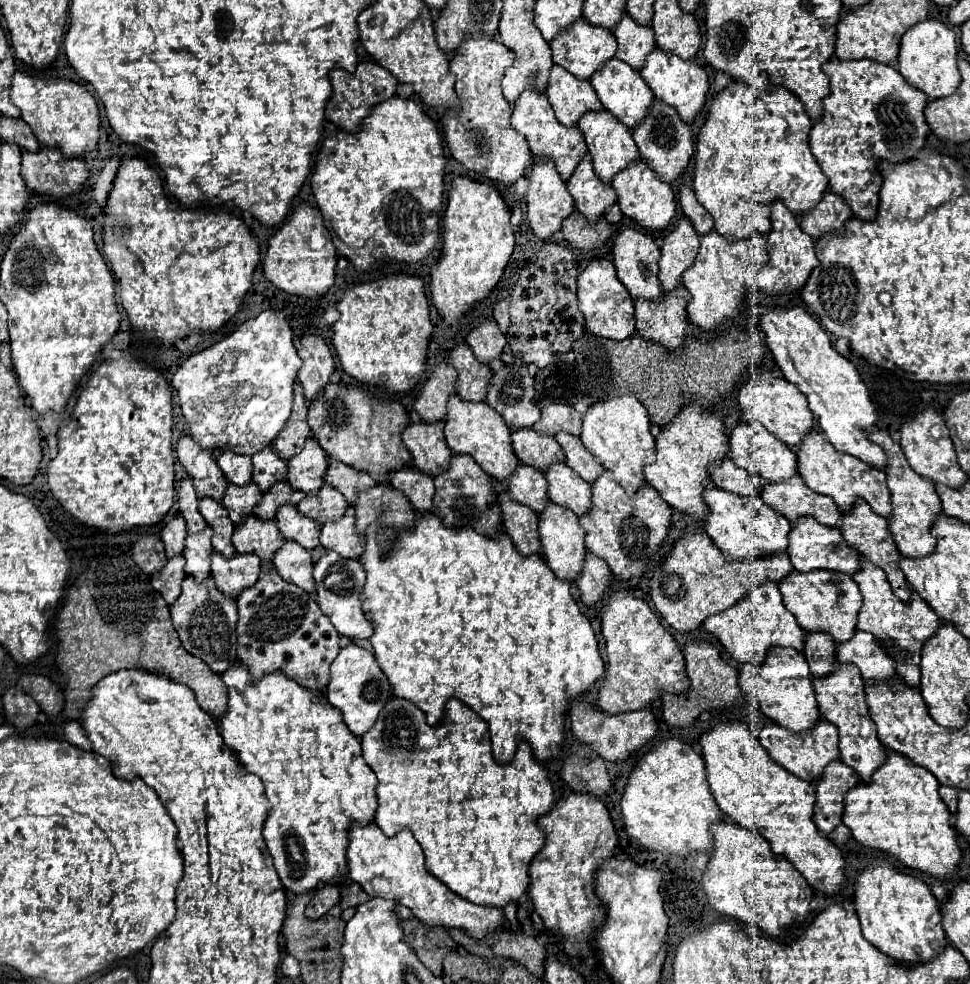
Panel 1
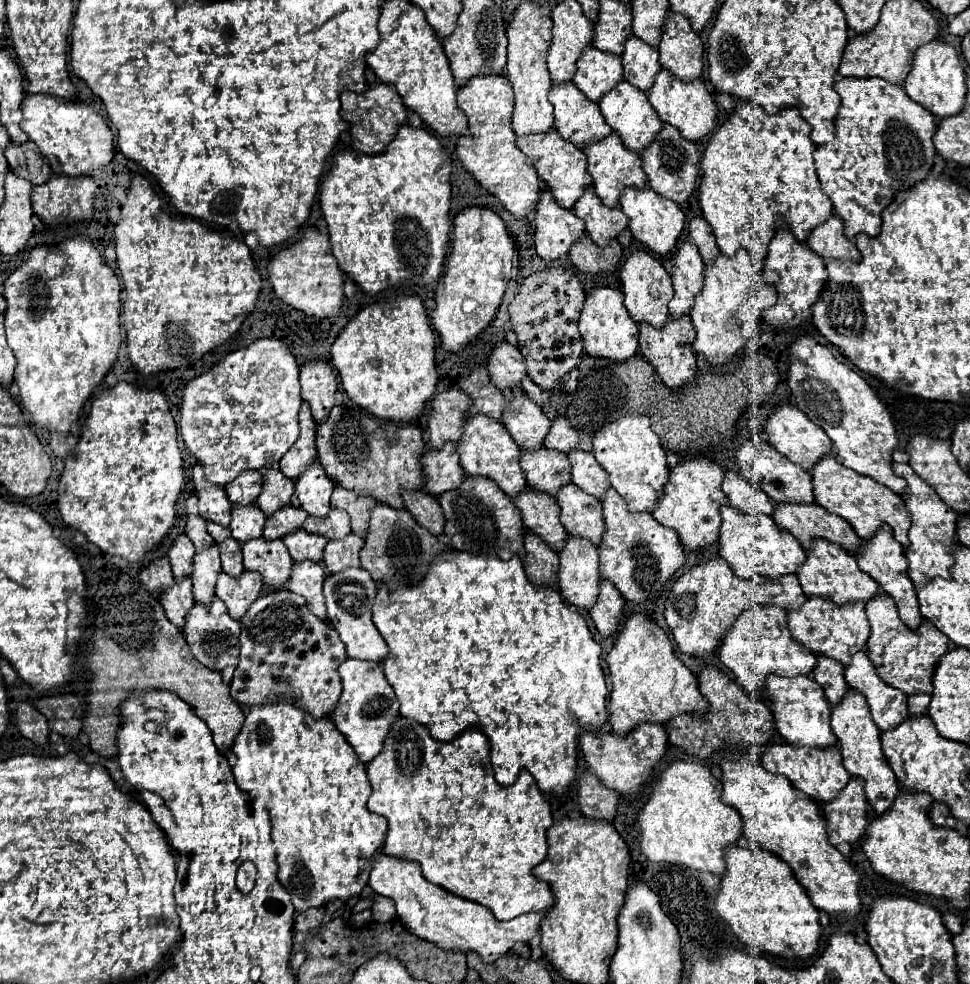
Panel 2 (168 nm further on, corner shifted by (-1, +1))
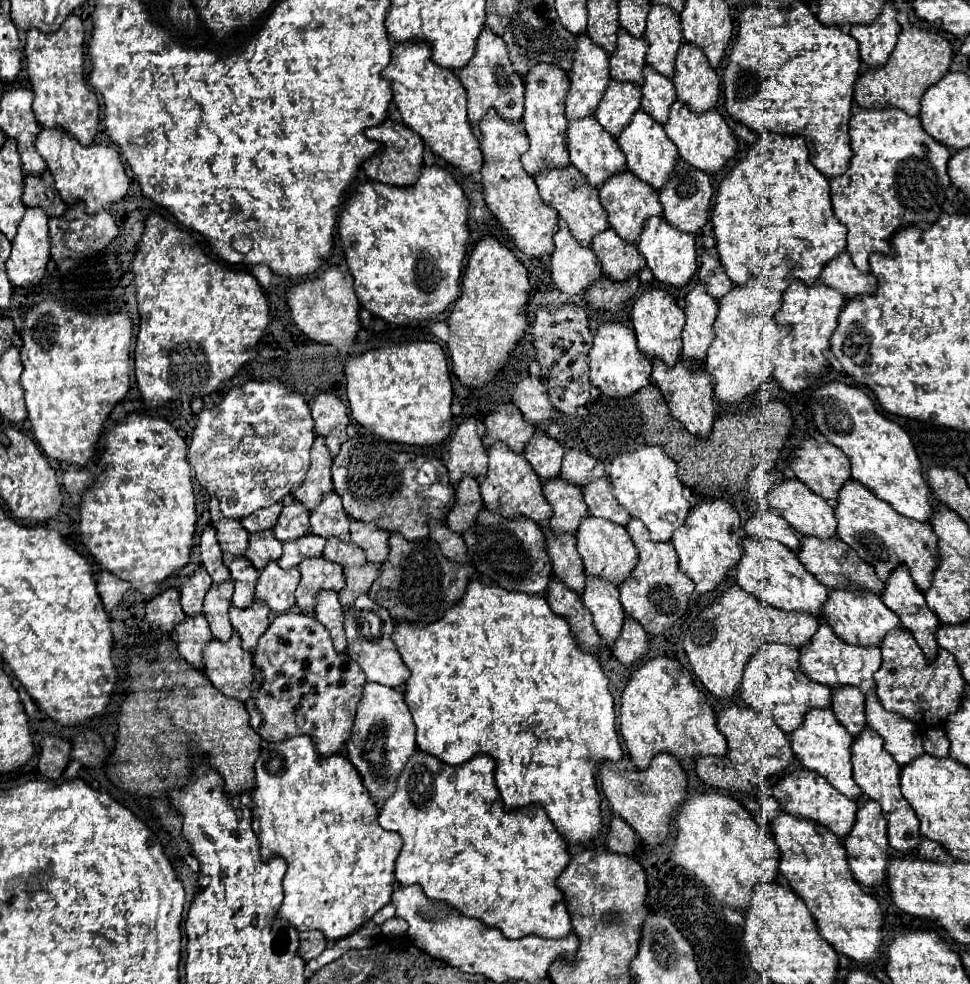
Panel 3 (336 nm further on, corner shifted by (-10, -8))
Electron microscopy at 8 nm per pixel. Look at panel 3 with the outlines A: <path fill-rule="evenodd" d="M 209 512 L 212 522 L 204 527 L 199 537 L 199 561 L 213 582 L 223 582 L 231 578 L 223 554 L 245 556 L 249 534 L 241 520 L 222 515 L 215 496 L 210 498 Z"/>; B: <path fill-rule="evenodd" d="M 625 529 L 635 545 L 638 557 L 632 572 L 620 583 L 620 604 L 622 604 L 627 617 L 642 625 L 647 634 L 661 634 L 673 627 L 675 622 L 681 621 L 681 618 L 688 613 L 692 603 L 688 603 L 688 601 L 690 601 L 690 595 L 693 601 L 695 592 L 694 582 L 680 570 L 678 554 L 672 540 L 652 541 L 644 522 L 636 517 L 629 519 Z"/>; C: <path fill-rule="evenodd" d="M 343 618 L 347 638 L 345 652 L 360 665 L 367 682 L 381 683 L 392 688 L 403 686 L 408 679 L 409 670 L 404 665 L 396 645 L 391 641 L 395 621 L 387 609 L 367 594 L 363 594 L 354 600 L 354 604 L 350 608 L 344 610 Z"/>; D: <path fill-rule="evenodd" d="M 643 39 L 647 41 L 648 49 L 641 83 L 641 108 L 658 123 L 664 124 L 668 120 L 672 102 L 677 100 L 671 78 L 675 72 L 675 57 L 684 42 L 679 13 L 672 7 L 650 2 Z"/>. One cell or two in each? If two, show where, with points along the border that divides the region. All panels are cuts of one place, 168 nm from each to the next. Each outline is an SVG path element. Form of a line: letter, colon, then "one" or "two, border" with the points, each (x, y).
A: two, border (210, 524), (215, 530), (218, 544), (223, 553)
B: one
C: one
D: two, border (645, 64), (650, 64), (660, 73), (670, 78)

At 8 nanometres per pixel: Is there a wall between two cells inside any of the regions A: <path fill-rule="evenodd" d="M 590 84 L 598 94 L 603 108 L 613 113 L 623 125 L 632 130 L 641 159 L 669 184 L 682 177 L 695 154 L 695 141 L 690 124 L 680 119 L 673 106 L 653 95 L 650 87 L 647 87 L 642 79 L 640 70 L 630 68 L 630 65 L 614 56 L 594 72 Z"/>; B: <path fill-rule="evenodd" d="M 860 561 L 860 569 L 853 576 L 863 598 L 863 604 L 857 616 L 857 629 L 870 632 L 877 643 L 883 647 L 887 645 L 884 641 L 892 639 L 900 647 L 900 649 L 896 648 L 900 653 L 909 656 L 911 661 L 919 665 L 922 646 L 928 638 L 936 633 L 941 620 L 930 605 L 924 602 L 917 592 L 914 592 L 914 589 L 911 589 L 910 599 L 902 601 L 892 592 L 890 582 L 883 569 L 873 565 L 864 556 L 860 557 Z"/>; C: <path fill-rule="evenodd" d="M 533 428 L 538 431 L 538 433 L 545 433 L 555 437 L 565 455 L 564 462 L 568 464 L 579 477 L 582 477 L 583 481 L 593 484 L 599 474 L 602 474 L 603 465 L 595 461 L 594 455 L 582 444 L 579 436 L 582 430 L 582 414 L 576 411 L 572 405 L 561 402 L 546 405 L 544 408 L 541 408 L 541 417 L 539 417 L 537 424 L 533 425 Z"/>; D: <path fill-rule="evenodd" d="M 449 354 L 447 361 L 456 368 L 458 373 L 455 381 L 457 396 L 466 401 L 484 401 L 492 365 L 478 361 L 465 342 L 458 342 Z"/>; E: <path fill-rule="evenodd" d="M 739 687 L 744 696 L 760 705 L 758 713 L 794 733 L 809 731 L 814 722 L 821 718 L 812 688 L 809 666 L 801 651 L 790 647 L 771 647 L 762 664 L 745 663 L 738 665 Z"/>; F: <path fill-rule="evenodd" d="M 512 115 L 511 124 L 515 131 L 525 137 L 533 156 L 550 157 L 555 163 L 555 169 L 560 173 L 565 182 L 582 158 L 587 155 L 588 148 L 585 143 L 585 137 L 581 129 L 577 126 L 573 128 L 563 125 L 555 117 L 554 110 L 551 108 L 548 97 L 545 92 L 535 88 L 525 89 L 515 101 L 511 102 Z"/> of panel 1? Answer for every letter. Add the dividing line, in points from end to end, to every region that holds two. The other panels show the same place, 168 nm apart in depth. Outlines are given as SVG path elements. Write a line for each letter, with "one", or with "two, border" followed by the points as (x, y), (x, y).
A: two, border (654, 96), (648, 111), (632, 130)
B: one
C: two, border (555, 436), (559, 431), (571, 432), (578, 436)
D: one
E: one
F: one

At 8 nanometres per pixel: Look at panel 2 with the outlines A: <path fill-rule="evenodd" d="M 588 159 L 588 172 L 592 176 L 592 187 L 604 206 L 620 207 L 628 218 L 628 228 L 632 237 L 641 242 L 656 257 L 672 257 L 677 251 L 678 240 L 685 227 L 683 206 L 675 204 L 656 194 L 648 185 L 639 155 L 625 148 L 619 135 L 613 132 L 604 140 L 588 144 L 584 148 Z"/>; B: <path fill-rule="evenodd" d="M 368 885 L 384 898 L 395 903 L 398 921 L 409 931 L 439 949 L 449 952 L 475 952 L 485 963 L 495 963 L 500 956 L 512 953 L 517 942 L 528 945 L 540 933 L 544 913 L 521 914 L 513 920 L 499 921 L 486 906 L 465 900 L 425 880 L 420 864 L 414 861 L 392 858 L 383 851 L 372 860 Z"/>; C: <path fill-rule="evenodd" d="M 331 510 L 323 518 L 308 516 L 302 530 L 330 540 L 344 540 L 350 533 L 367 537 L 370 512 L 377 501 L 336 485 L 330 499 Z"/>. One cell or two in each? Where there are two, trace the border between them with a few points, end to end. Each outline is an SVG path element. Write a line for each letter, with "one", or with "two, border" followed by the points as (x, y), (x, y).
A: two, border (647, 185), (645, 184), (640, 188), (628, 186), (620, 195), (619, 205)
B: one
C: two, border (331, 509), (336, 507), (342, 509), (347, 514), (352, 532)

